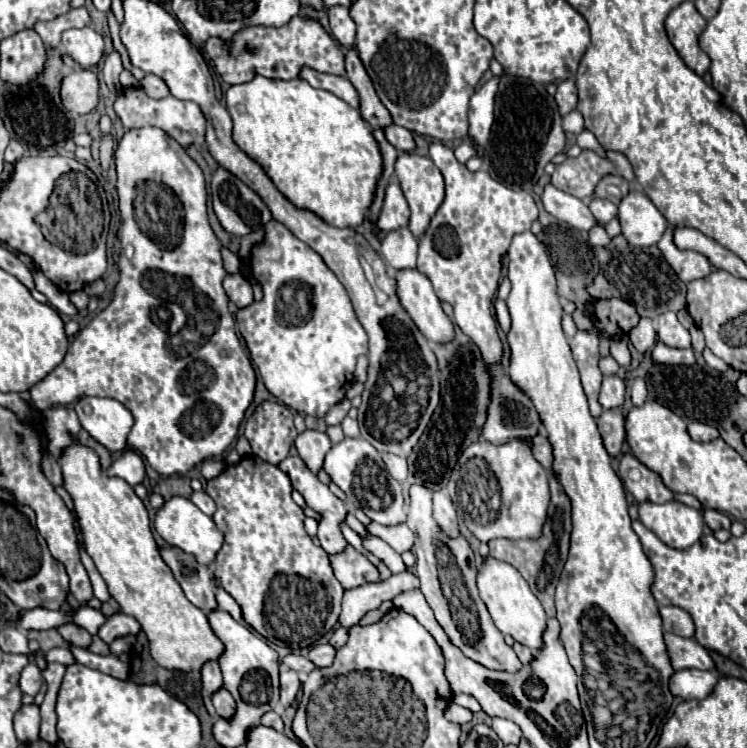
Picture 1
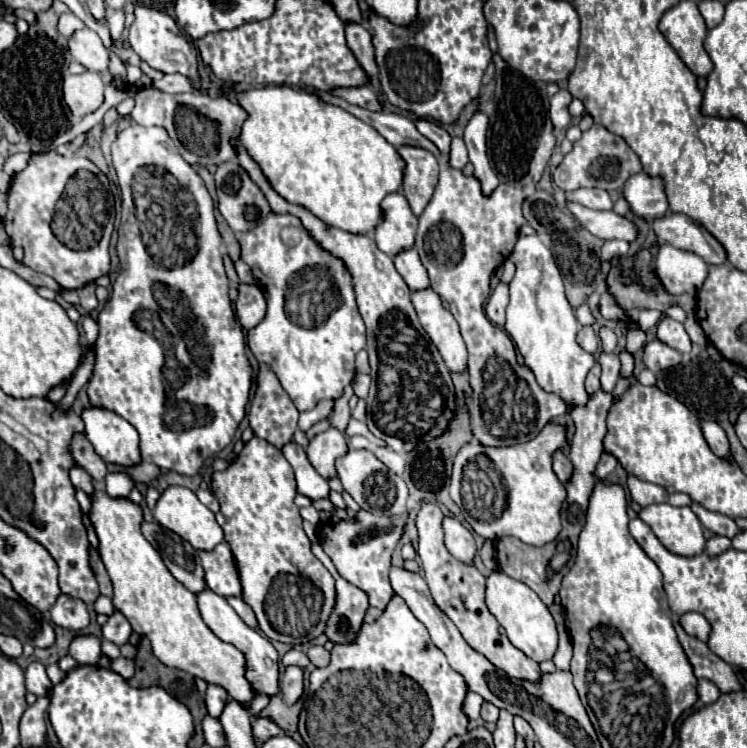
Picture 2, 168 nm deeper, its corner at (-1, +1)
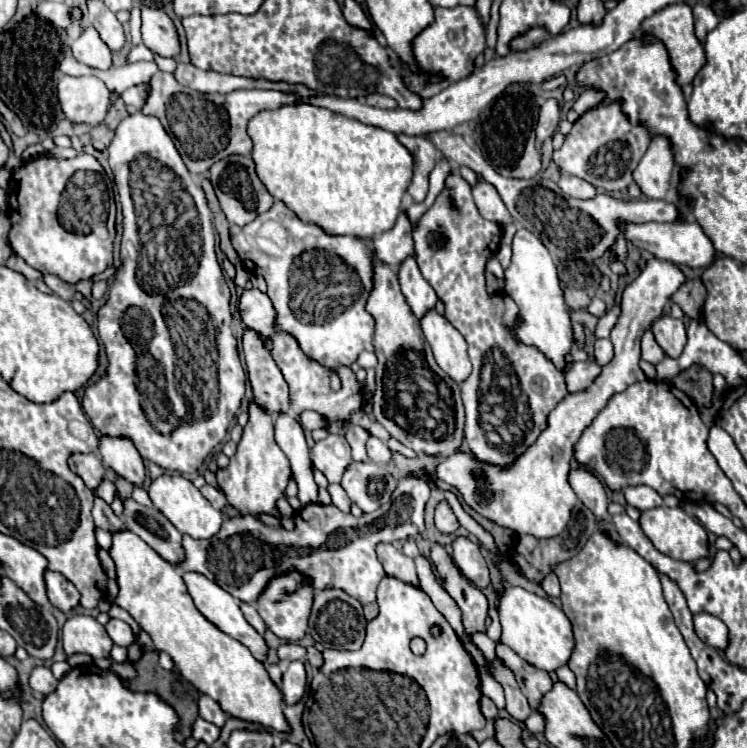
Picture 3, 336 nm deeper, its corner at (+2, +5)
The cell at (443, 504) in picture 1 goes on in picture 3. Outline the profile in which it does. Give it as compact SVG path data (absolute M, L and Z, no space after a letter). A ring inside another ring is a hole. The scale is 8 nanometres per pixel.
M456 536L452 540L452 556L456 566L462 570L462 574L480 588L486 588L490 584L488 578L488 566L486 560L480 554L478 544L468 540L466 536Z

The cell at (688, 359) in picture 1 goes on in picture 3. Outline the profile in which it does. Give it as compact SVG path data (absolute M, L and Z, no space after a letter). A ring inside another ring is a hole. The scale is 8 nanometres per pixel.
M646 330L642 336L642 358L650 364L658 364L666 358L666 352L658 346L652 330Z

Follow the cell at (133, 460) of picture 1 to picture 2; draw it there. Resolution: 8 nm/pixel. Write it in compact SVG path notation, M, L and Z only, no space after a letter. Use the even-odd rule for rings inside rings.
M107 474L105 492L111 498L125 498L133 488L133 480L127 474Z

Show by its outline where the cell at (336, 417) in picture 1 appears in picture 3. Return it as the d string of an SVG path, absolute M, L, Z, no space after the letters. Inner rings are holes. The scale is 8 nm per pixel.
M328 434L328 438L316 442L312 448L312 464L328 478L328 482L340 482L348 462L352 462L352 456L344 436Z

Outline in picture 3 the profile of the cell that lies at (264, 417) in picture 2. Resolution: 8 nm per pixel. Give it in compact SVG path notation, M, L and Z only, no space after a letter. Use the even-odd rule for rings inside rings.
M254 330L244 332L244 358L248 366L248 378L252 384L254 404L268 414L282 414L290 410L290 390L276 366L266 340Z

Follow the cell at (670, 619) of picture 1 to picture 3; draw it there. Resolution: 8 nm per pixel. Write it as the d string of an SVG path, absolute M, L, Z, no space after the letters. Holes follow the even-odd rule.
M694 614L694 632L702 642L712 648L722 650L728 644L728 628L724 626L724 622L720 622L720 618L712 614Z

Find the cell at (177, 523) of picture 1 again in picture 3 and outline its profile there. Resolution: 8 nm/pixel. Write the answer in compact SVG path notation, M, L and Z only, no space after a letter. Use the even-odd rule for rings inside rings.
M162 474L160 478L156 478L150 488L148 494L154 502L154 506L182 532L188 534L192 538L212 538L214 534L218 534L220 526L222 526L222 512L214 510L212 504L200 494L200 490L186 480L180 474Z

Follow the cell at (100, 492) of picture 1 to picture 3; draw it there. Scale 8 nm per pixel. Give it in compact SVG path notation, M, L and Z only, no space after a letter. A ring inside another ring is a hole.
M128 528L112 534L110 556L116 564L116 582L120 588L116 604L138 622L158 652L166 652L174 660L180 674L190 680L198 692L214 698L224 712L236 718L260 722L264 728L288 730L282 714L282 694L268 678L264 664L258 662L244 644L222 634L198 612L182 574L172 564L164 562L164 558Z

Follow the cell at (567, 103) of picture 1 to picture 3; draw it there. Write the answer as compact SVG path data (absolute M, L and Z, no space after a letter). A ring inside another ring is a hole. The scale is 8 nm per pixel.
M548 98L540 108L540 120L536 126L536 140L542 144L546 138L550 138L558 130L558 122L562 118L560 104L556 98Z

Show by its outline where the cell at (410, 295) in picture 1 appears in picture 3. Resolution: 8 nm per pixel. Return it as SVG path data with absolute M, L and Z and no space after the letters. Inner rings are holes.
M428 310L420 318L420 326L438 366L458 384L468 378L472 364L468 360L464 336L436 310Z

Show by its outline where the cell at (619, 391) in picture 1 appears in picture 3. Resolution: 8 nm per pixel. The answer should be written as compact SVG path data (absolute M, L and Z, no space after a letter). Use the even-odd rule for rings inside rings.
M596 340L594 344L594 360L596 364L600 366L606 366L614 356L614 350L612 350L612 342L610 340Z

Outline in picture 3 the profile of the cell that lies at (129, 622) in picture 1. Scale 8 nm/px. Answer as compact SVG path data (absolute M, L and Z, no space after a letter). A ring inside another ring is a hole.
M110 618L108 624L106 624L104 628L106 628L108 636L112 638L112 642L118 644L118 646L130 646L130 644L134 642L134 636L132 636L130 626L128 626L126 622L122 622L122 620L114 620L114 618Z

